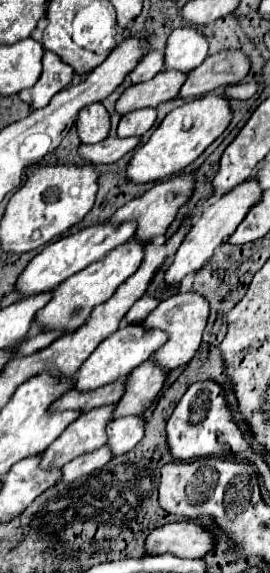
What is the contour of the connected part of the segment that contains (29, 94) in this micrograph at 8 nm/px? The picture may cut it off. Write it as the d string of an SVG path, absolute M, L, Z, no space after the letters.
M44 51L42 65L44 65L44 71L42 71L38 83L20 93L20 99L24 103L28 103L32 109L46 107L48 101L58 91L62 91L62 89L66 89L70 85L72 75L74 75L74 71L66 63L62 63L58 59L58 55L52 53L52 51Z

